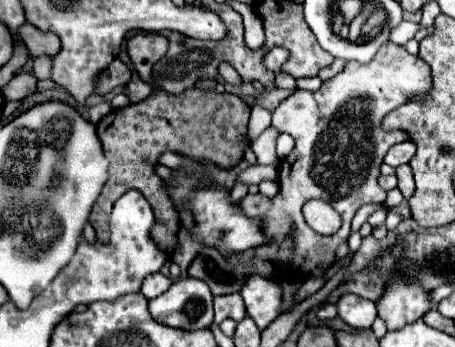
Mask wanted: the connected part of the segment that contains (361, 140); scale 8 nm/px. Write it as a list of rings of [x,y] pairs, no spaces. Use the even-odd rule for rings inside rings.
[[[385,43],[367,65],[357,61],[345,63],[345,69],[333,79],[323,81],[317,91],[295,89],[273,111],[273,127],[295,139],[291,155],[285,157],[279,167],[279,193],[273,199],[261,193],[247,195],[237,203],[247,217],[265,219],[267,227],[263,231],[269,235],[269,241],[257,249],[253,247],[243,253],[233,253],[225,259],[233,265],[239,261],[247,265],[253,257],[265,259],[273,265],[273,277],[321,277],[327,267],[335,263],[337,247],[347,241],[351,233],[351,219],[357,209],[365,203],[383,203],[387,197],[377,183],[379,165],[383,163],[389,147],[405,141],[407,137],[405,133],[383,133],[379,127],[381,119],[399,105],[405,105],[415,97],[425,97],[429,89],[433,89],[429,65],[395,43]],[[309,199],[323,199],[333,205],[343,219],[337,233],[325,237],[309,229],[301,213],[303,203]],[[291,223],[295,223],[297,231],[291,231]],[[287,237],[293,241],[293,253],[287,263],[281,263],[277,259],[277,251]]]

